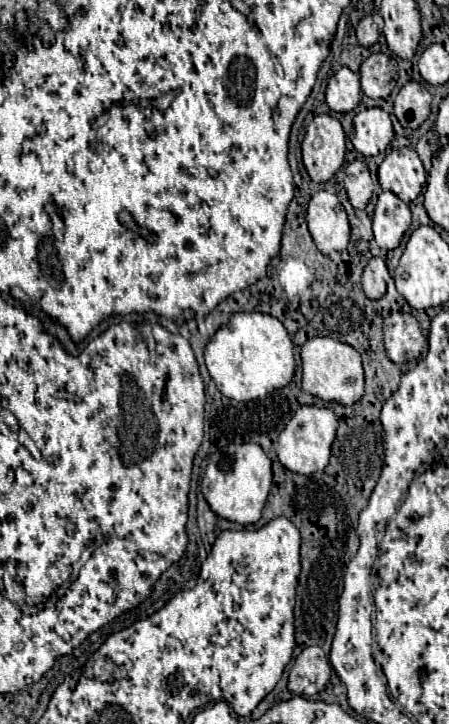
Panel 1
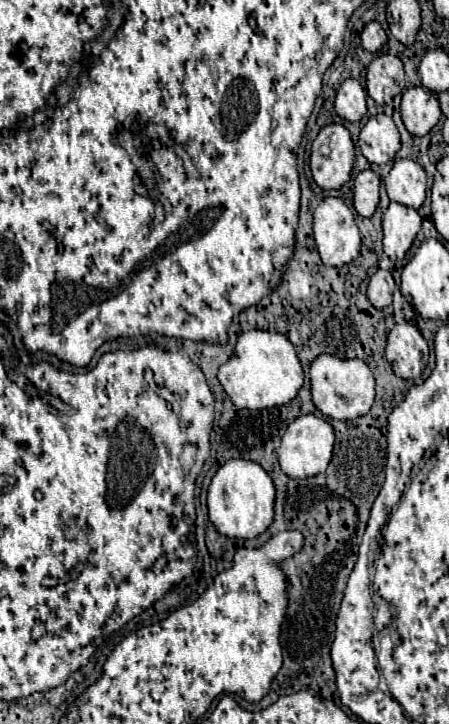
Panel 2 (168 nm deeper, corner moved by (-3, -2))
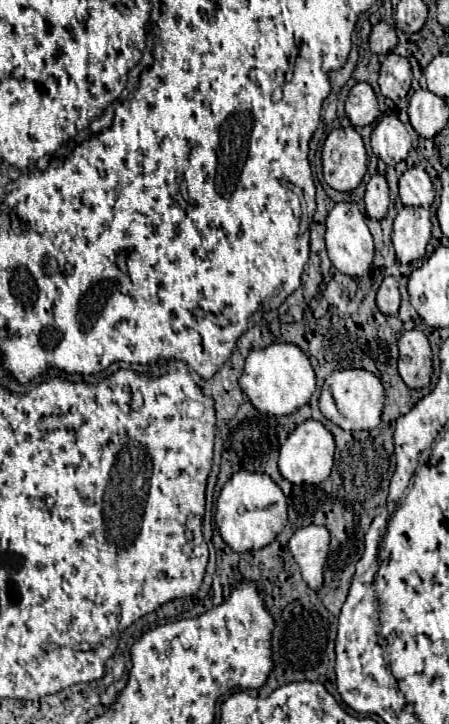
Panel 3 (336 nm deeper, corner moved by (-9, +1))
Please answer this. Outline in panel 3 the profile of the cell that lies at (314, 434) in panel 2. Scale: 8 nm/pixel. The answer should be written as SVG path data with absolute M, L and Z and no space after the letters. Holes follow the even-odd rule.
M305 420L289 434L287 442L281 446L279 470L283 478L287 478L293 484L319 484L329 476L333 456L335 456L335 440L331 432L325 428L325 424L317 420Z

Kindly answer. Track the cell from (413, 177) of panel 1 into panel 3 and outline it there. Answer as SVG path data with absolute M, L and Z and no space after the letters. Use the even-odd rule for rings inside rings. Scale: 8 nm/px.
M413 166L399 178L399 198L405 206L429 208L433 202L433 184L421 166Z

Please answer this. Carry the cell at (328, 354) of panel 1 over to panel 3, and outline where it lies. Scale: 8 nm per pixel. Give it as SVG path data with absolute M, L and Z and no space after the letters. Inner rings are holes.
M351 368L351 370L335 370L327 376L321 396L319 396L319 410L325 418L333 424L341 426L343 430L371 430L381 422L381 410L385 402L385 390L379 378L365 368Z

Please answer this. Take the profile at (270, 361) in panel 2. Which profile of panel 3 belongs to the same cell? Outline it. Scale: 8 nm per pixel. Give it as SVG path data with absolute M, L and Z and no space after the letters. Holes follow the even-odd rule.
M269 344L267 348L253 348L245 360L239 386L249 402L267 414L287 416L309 402L315 392L315 372L307 354L295 344Z

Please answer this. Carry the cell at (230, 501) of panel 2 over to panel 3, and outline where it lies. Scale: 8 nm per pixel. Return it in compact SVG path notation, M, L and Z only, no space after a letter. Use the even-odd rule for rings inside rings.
M239 470L235 472L229 482L223 486L219 498L217 498L217 528L221 538L235 550L235 552L247 552L247 550L257 550L273 542L275 534L283 530L287 522L287 498L281 492L281 488L267 476L265 472L247 472Z

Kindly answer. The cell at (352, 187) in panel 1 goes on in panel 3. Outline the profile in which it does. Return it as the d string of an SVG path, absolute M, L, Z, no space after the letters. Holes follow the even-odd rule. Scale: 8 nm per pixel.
M383 174L371 176L371 180L365 186L365 208L367 216L381 220L387 214L389 208L389 186Z

